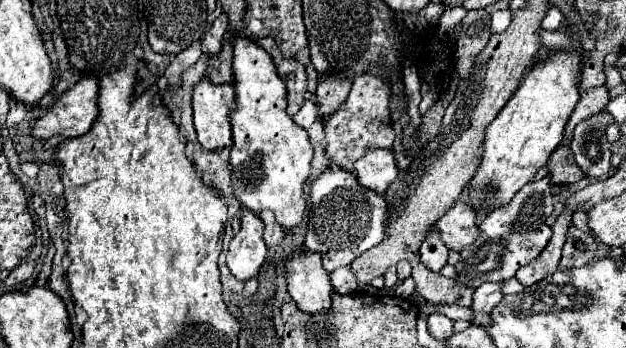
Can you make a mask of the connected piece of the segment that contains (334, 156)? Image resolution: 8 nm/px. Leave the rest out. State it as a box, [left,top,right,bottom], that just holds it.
[320,73,394,169]

